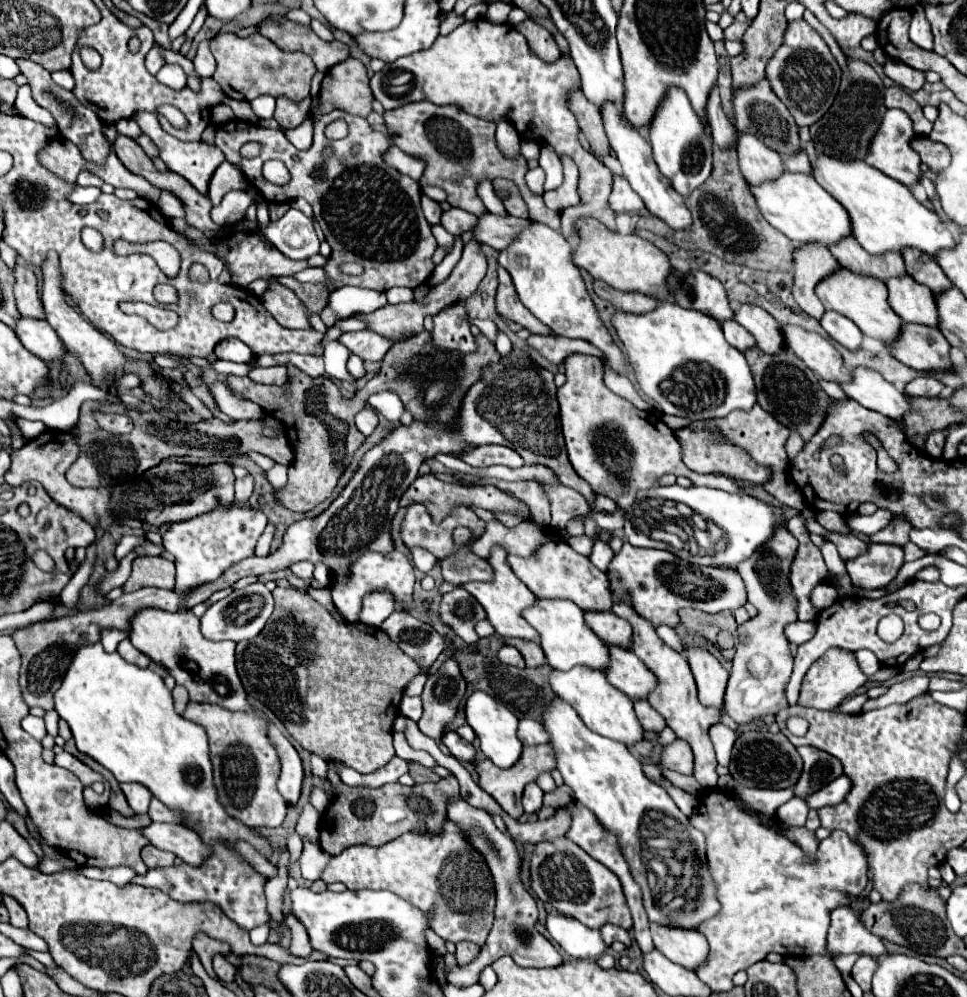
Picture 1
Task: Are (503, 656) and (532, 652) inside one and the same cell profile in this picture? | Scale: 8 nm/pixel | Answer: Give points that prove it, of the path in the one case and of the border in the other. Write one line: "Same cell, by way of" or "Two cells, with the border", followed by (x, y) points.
Two cells, with the border (504, 643), (513, 645), (514, 647), (516, 647), (516, 649), (518, 649), (518, 651), (520, 651), (525, 661), (525, 668)

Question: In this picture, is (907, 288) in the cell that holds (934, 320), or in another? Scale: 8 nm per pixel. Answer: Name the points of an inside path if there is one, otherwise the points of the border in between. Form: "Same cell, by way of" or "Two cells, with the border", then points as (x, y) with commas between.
Same cell, by way of (921, 302)

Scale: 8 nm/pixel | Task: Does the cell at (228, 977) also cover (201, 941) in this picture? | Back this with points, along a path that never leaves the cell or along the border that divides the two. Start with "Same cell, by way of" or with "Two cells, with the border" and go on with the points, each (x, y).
Two cells, with the border (219, 980), (218, 976), (216, 975), (216, 972), (212, 968), (213, 958), (219, 954), (225, 956)

